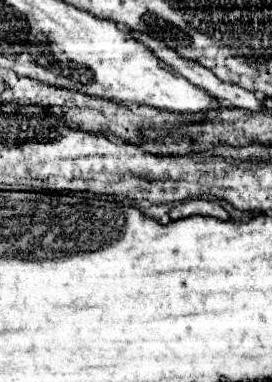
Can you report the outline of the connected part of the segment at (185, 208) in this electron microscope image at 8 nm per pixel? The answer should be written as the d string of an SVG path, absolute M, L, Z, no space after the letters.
M188 199L184 203L178 203L172 211L170 211L170 219L178 221L184 217L192 217L192 215L210 215L222 221L228 221L230 215L216 203L216 201L204 201L204 199Z

